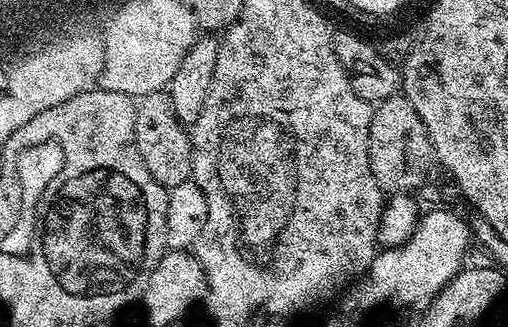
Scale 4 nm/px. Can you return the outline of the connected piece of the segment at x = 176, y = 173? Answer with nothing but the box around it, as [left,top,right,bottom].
[135,92,193,187]

